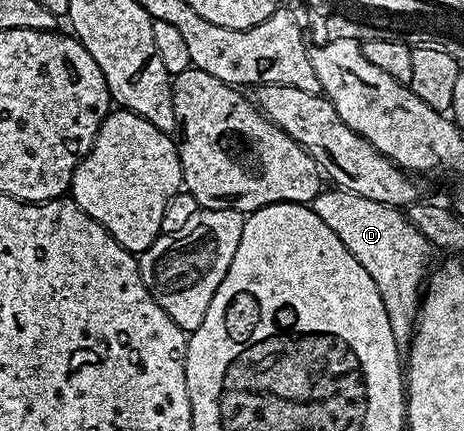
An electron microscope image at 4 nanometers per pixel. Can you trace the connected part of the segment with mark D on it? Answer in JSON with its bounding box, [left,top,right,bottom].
[311,190,431,348]

